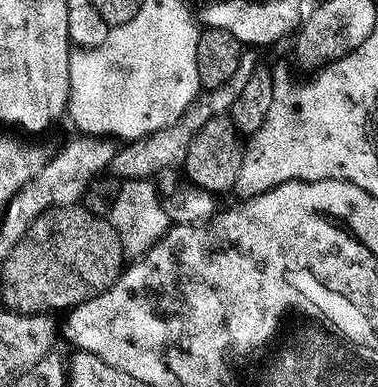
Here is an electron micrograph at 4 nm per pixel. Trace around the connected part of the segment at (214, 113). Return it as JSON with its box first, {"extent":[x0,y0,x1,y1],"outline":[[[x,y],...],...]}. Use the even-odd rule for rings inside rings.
{"extent":[108,55,255,179],"outline":[[[249,55],[242,56],[239,67],[235,67],[235,75],[231,75],[231,79],[227,79],[227,83],[223,83],[223,87],[215,87],[211,91],[202,92],[173,126],[122,144],[118,148],[117,154],[111,159],[108,172],[110,174],[118,173],[118,175],[113,175],[121,179],[128,177],[145,179],[153,175],[149,173],[161,173],[164,169],[175,168],[176,165],[178,168],[184,162],[187,151],[191,147],[191,139],[195,139],[195,135],[199,135],[199,131],[212,117],[224,117],[230,112],[232,105],[243,91],[243,87],[247,87],[247,79],[254,71],[255,65]]]}

